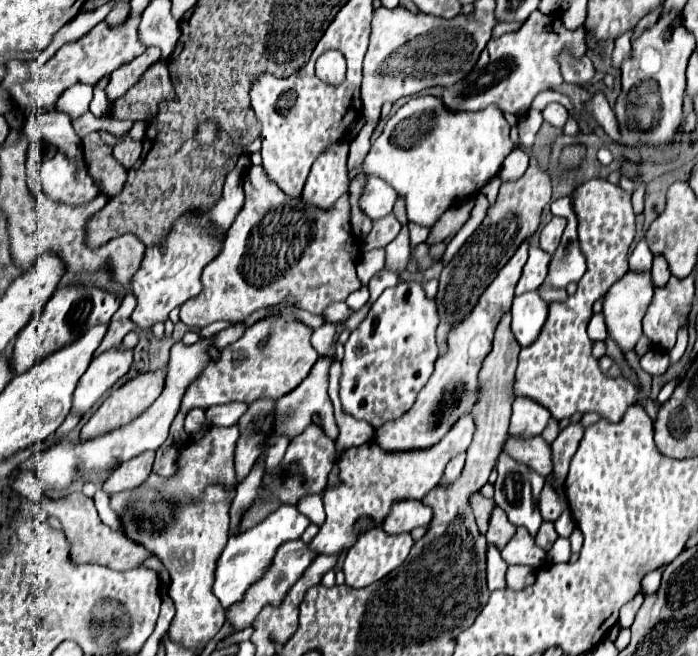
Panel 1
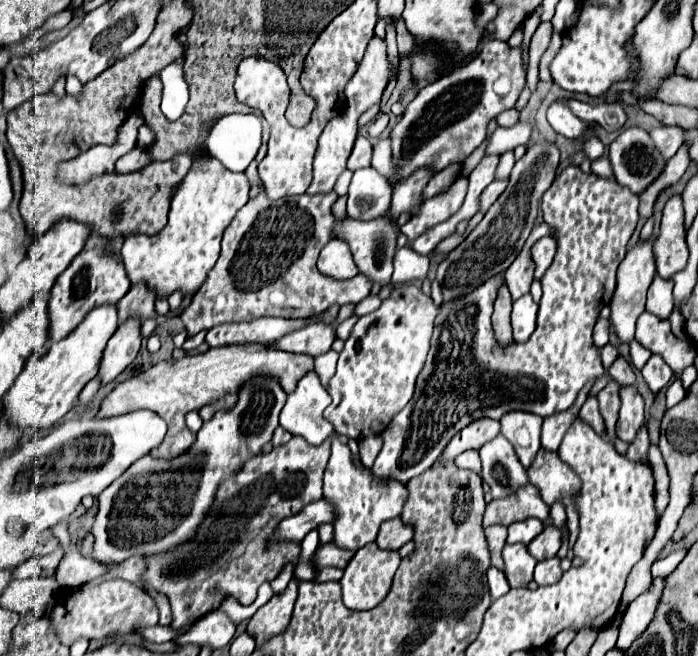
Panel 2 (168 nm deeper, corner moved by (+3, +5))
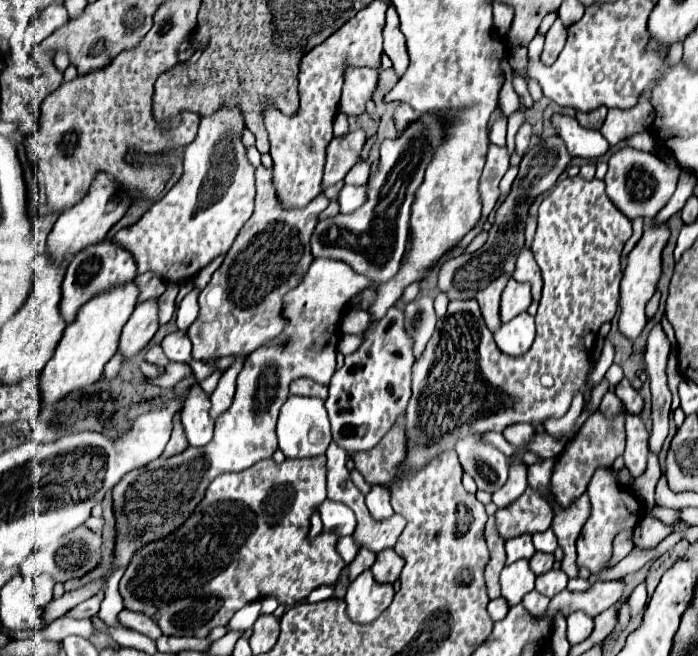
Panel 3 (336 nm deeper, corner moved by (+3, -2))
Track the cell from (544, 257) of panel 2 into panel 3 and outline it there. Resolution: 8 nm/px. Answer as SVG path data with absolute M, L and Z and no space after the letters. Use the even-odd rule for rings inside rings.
M523 247L521 253L517 255L513 279L519 281L519 283L531 283L533 301L537 303L541 299L541 287L543 287L541 271L537 271L537 263L535 263L535 259L533 259L533 255L531 255L531 251L527 247Z

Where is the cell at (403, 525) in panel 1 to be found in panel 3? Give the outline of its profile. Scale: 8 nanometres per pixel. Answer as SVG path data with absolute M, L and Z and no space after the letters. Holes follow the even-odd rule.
M391 549L391 551L377 553L377 561L373 563L371 573L373 573L373 579L377 583L393 585L399 579L401 569L403 569L403 559Z

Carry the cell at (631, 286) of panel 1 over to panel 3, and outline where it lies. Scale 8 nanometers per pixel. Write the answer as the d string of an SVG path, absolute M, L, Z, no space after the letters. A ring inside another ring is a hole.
M655 225L655 227L645 227L643 237L635 245L635 249L627 257L627 265L623 271L623 281L621 281L621 317L619 317L619 329L625 337L635 339L641 335L647 319L645 319L645 305L653 297L657 289L657 281L663 271L661 263L661 253L663 247L669 241L669 227L667 225Z

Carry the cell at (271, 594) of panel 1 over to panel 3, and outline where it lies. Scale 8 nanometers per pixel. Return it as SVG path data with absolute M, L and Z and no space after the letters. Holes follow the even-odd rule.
M361 547L361 551L357 553L357 559L349 565L349 579L357 579L363 571L367 571L375 561L375 553L369 551L367 547Z

